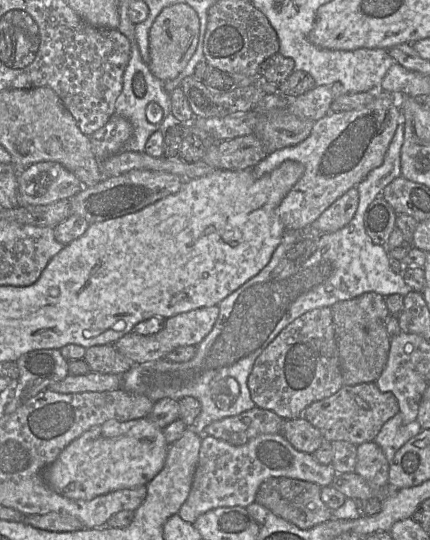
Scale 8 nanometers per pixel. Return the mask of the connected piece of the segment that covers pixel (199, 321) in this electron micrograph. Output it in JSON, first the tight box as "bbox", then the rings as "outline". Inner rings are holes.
{"bbox":[114,305,220,365],"outline":[[[219,305],[197,308],[166,319],[165,327],[158,333],[141,335],[129,332],[114,343],[115,348],[135,365],[164,359],[167,353],[179,346],[197,346],[212,330],[220,313]]]}

